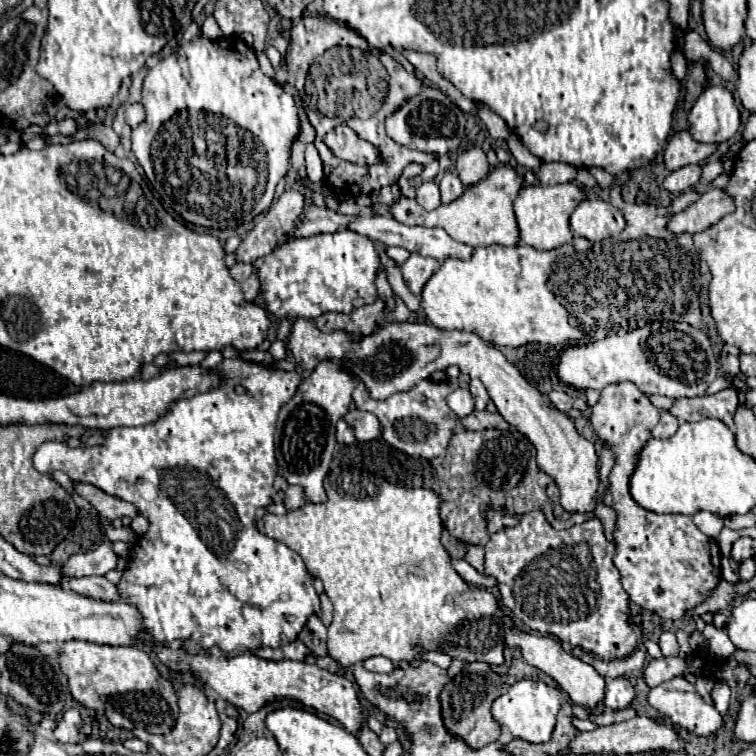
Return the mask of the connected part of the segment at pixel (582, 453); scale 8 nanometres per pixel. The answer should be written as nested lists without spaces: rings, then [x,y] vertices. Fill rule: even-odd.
[[[294,319],[288,337],[288,349],[292,351],[296,363],[306,371],[312,371],[324,359],[346,357],[344,365],[364,381],[374,399],[386,399],[398,391],[408,391],[418,381],[428,379],[434,371],[456,365],[460,373],[468,373],[470,377],[476,377],[484,383],[492,403],[506,419],[506,423],[526,435],[536,447],[536,461],[540,471],[552,477],[560,489],[560,505],[568,513],[590,513],[596,509],[600,479],[594,443],[576,431],[572,419],[566,413],[560,413],[556,407],[544,401],[542,393],[524,379],[518,367],[510,363],[500,349],[484,343],[478,335],[464,331],[444,331],[426,323],[388,323],[354,343],[354,339],[342,331],[322,333],[314,321]]]

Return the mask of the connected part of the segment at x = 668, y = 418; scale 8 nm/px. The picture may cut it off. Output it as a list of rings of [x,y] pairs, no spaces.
[[[662,411],[658,425],[652,429],[652,437],[656,439],[668,439],[678,431],[678,419],[670,411]]]

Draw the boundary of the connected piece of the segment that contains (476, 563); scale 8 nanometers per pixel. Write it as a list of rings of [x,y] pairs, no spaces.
[[[470,545],[468,551],[466,551],[466,555],[464,555],[464,559],[466,559],[478,573],[484,571],[484,547],[480,547],[480,545]]]

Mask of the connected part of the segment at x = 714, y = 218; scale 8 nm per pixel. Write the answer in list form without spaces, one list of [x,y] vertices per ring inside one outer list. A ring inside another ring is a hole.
[[[722,189],[706,191],[696,203],[688,205],[684,211],[668,217],[668,231],[680,233],[700,233],[710,225],[718,223],[724,215],[734,211],[732,199]]]

